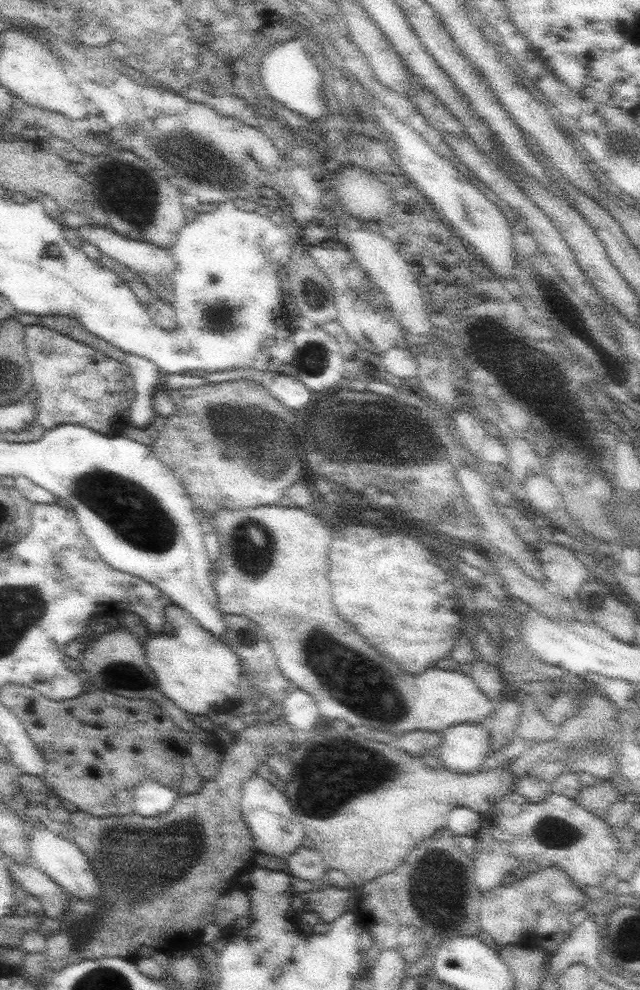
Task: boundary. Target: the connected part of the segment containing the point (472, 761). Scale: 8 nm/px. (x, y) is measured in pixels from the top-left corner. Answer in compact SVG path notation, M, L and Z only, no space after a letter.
M455 724L443 736L437 764L459 774L475 774L493 754L489 730L481 724Z

